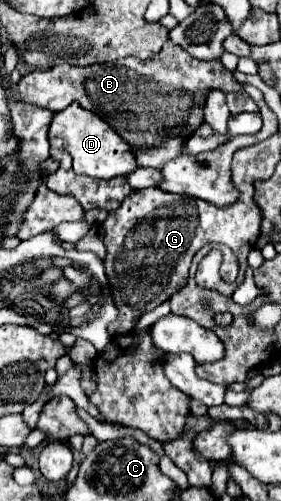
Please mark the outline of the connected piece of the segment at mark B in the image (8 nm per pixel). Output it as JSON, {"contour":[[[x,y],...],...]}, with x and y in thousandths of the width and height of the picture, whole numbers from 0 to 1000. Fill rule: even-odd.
{"contour":[[[594,80],[580,88],[580,100],[523,124],[502,124],[495,116],[452,112],[445,120],[324,128],[324,132],[217,128],[217,132],[189,132],[174,140],[103,144],[60,168],[60,184],[68,184],[75,204],[117,208],[117,212],[139,212],[139,216],[167,216],[181,224],[217,224],[224,216],[238,216],[253,204],[274,200],[288,208],[288,216],[352,228],[466,291],[488,327],[537,331],[537,335],[559,335],[559,339],[594,319],[630,315],[651,303],[665,275],[701,255],[715,255],[715,248],[722,248],[722,200],[737,200],[751,180],[786,180],[801,188],[858,184],[865,168],[851,168],[836,160],[829,144],[815,144],[786,128],[786,120],[701,120],[665,100],[651,100],[644,92],[616,88],[609,80]]]}

